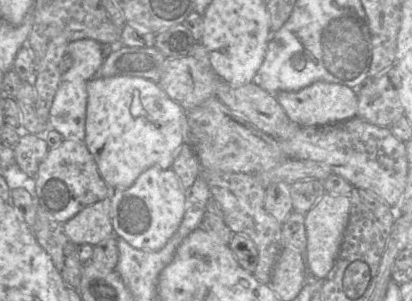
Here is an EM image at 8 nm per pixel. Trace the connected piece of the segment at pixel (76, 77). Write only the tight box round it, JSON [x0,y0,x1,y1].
[49,38,104,142]

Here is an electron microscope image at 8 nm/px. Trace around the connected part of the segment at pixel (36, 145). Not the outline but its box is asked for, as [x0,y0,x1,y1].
[14,133,49,178]

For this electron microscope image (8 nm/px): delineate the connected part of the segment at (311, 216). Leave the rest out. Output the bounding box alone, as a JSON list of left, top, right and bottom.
[305,192,350,281]

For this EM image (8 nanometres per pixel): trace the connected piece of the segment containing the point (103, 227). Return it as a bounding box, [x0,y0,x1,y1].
[63,195,113,245]

